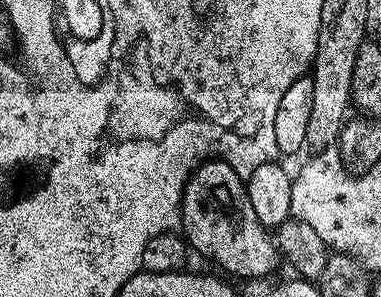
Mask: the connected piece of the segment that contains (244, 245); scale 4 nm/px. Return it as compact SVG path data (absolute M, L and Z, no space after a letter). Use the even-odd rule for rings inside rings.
M217 157L198 166L185 184L185 196L181 198L181 226L188 246L201 255L214 259L225 271L238 275L241 281L272 276L277 267L279 248L274 236L255 215L221 215L221 175L217 175ZM205 187L217 187L209 191L209 215L205 215Z

